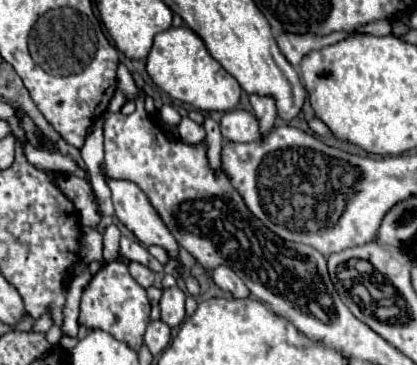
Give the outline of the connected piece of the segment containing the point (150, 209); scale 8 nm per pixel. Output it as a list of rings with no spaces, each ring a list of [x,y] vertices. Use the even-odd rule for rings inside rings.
[[[106,180],[112,190],[112,202],[116,208],[118,220],[134,232],[134,236],[144,244],[152,246],[158,244],[168,250],[172,258],[178,254],[178,242],[166,230],[166,224],[162,218],[158,218],[158,212],[154,206],[150,206],[150,200],[134,182],[126,180]]]

